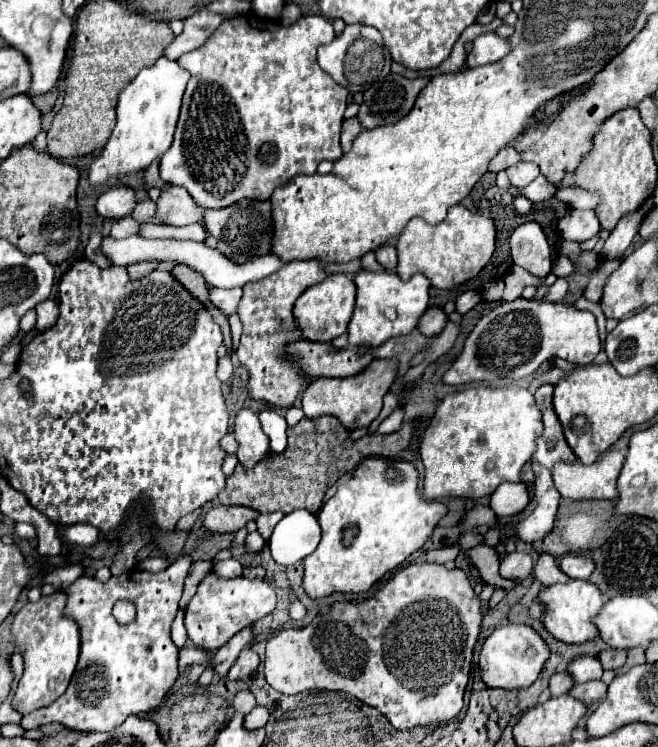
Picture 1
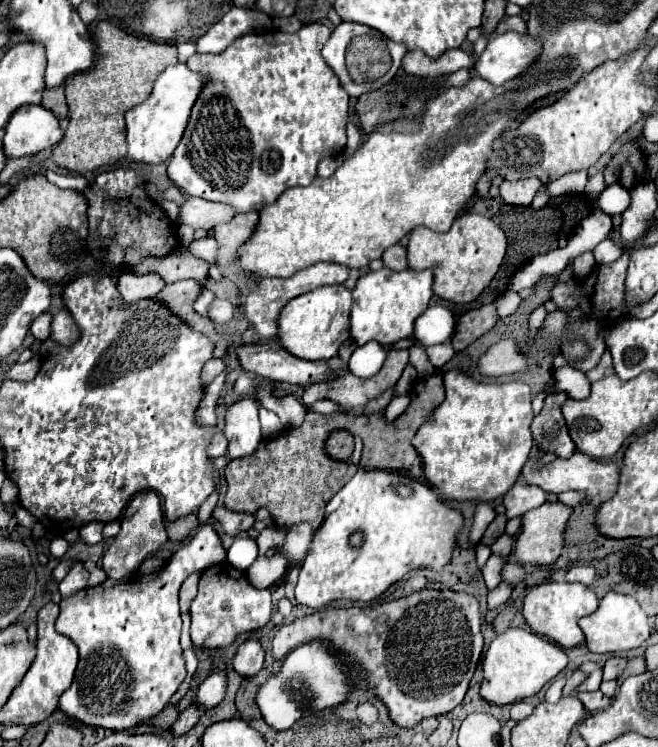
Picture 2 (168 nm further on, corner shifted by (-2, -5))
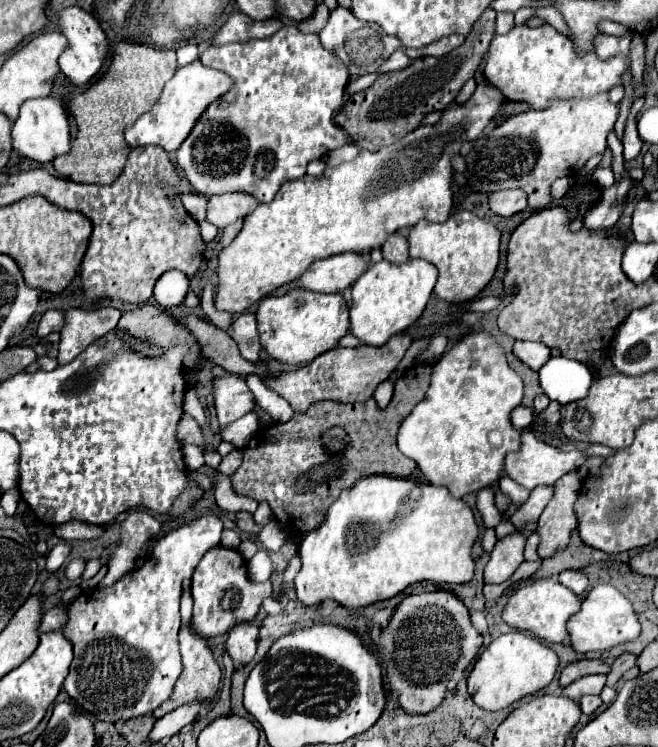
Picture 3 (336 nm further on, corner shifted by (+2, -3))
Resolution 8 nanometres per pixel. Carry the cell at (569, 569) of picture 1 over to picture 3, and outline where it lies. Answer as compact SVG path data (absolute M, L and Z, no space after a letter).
M562 571L558 575L558 581L568 587L570 591L574 591L576 595L582 595L588 587L588 577L582 571Z

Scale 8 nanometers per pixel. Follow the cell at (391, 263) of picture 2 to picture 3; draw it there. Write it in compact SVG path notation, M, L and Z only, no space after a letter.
M394 233L392 237L388 237L384 241L382 253L384 253L384 259L392 261L392 263L408 261L408 239L400 233Z

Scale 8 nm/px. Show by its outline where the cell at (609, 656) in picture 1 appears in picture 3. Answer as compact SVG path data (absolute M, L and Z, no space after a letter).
M632 653L620 655L620 657L614 661L612 671L608 673L608 685L610 685L610 687L616 687L618 679L620 679L628 669L632 669L634 665L636 665L636 655L632 655Z

